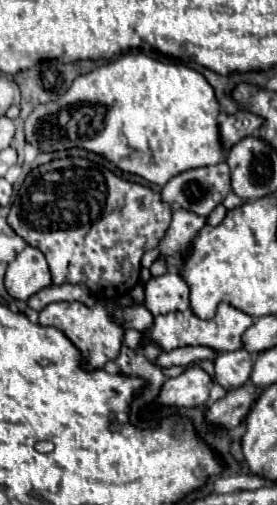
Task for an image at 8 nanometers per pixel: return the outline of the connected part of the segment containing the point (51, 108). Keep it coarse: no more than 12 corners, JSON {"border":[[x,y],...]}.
{"border":[[124,53],[38,105],[24,137],[164,187],[216,165],[198,71]]}

